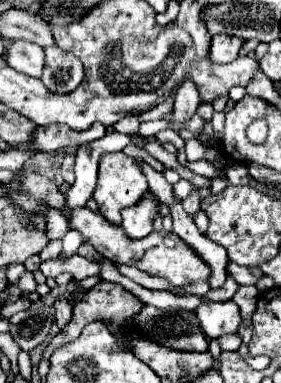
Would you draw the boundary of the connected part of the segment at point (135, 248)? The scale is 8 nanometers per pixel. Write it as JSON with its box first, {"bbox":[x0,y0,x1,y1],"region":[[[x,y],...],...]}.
{"bbox":[68,207,210,287],"region":[[[78,207],[72,209],[68,213],[68,223],[72,229],[76,229],[102,257],[110,259],[112,263],[120,265],[132,265],[148,275],[156,275],[156,277],[164,277],[168,279],[172,285],[176,287],[184,287],[188,283],[200,281],[200,279],[208,279],[210,277],[210,267],[174,233],[166,233],[166,231],[152,231],[148,237],[144,239],[130,239],[124,229],[120,225],[112,225],[108,223],[100,213],[92,213],[88,207]]]}

